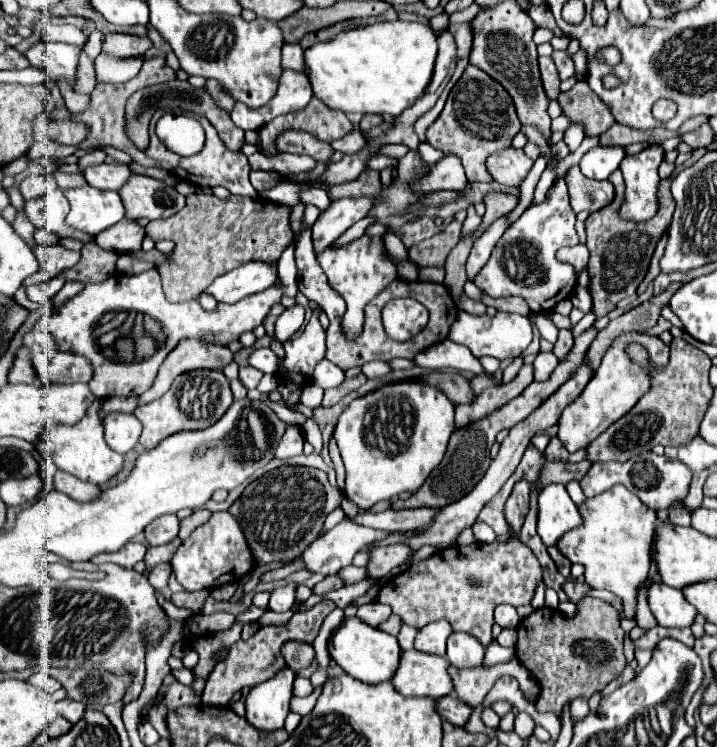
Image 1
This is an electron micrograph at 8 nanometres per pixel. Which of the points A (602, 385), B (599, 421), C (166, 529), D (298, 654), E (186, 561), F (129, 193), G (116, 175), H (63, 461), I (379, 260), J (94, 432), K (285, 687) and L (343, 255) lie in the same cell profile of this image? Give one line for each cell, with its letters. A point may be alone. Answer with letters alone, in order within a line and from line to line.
A B
C
D
E
F
G
H J
I L
K

